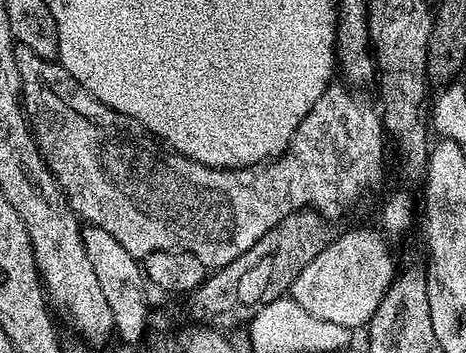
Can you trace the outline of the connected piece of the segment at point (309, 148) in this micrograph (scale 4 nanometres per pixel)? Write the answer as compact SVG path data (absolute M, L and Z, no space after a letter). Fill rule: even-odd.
M25 47L18 48L17 60L20 65L21 83L27 83L27 90L23 92L23 95L29 98L29 104L25 106L25 114L29 117L29 128L33 130L35 141L43 153L43 161L47 161L55 181L59 181L63 193L73 206L74 213L88 226L105 229L107 233L111 233L111 237L115 237L115 241L119 241L119 245L123 245L123 249L127 249L127 253L131 253L138 261L144 261L148 255L156 251L190 251L195 253L195 257L199 257L199 261L203 261L206 269L218 269L246 253L247 249L255 245L268 230L275 228L275 225L279 225L285 217L296 211L312 209L325 221L339 218L348 207L355 206L372 187L377 186L381 179L381 169L385 165L385 147L387 151L387 136L381 125L378 108L374 104L373 108L361 96L361 93L350 89L341 81L330 83L329 88L323 93L323 97L319 97L319 101L315 101L315 105L311 107L311 113L307 113L307 117L303 117L299 129L293 134L293 142L280 155L250 167L208 167L185 155L179 155L172 149L166 149L134 118L127 117L126 114L121 114L107 105L103 105L97 98L91 97L60 62L43 59Z

